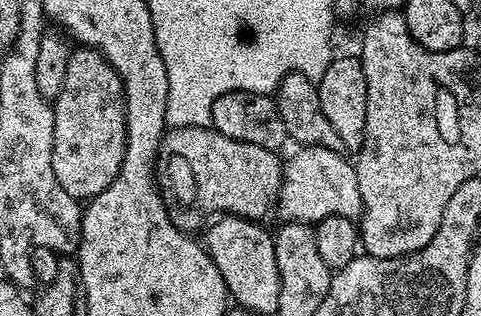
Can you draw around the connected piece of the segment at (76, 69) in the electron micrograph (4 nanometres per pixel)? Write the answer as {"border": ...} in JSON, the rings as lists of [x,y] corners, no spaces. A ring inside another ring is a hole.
{"border":[[[89,47],[72,50],[65,85],[53,100],[53,173],[69,197],[90,201],[117,177],[127,148],[127,106],[123,79],[109,61]]]}

